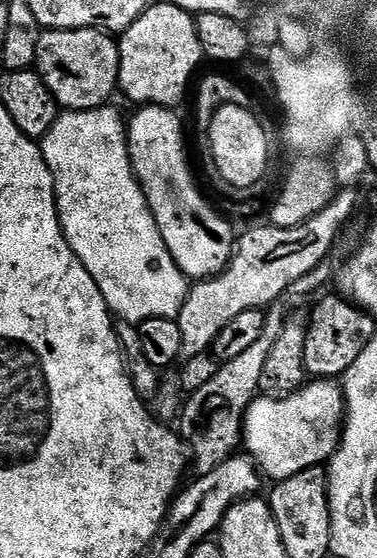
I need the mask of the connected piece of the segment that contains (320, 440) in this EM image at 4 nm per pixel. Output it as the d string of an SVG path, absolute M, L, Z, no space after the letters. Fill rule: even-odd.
M311 380L288 398L256 397L243 421L241 442L266 477L268 474L271 480L282 480L305 472L305 468L323 466L339 449L344 425L342 385L335 380Z

